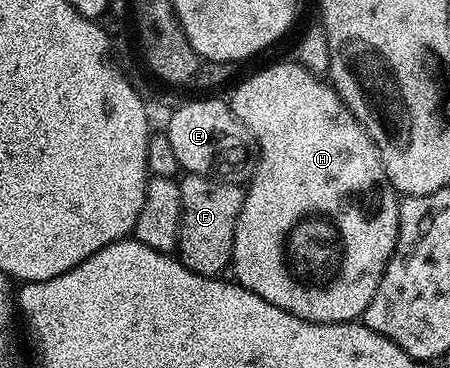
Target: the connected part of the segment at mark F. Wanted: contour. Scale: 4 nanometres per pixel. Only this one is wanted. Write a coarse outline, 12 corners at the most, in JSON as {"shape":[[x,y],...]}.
{"shape":[[179,178],[178,259],[203,277],[232,264],[243,184]]}

